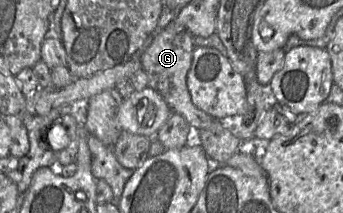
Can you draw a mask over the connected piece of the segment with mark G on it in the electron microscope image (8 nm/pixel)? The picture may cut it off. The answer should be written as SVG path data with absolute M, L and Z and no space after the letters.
M171 21L156 35L140 60L142 69L148 78L148 87L162 96L172 113L182 116L191 126L192 130L198 132L215 126L218 119L198 109L193 104L187 88L186 79L192 63L194 48L193 36L186 31L175 31L174 24Z

